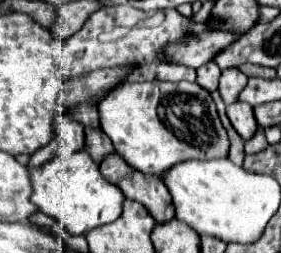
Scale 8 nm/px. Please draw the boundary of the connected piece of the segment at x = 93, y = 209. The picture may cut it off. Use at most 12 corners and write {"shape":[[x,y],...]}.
{"shape":[[87,151],[37,169],[31,201],[69,235],[121,217]]}

